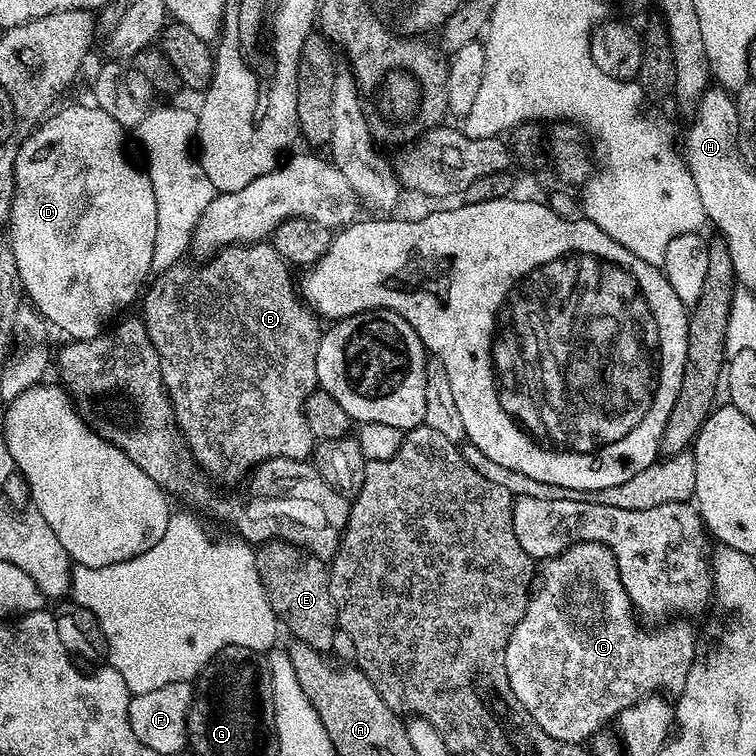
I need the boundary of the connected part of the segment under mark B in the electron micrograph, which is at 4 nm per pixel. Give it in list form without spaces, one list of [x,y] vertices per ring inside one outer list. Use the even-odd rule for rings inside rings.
[[[257,242],[255,244],[232,244],[228,248],[222,248],[215,256],[207,257],[203,262],[196,262],[200,264],[188,264],[189,262],[181,262],[170,266],[165,272],[159,273],[147,285],[146,291],[142,296],[142,304],[144,300],[144,313],[142,313],[142,319],[146,330],[150,334],[150,342],[154,342],[154,350],[158,350],[158,362],[160,363],[160,369],[162,370],[162,382],[164,383],[165,390],[168,391],[168,397],[172,403],[172,414],[176,419],[176,424],[180,428],[180,433],[184,435],[184,442],[189,451],[192,452],[192,459],[207,475],[211,477],[213,481],[225,480],[226,483],[232,484],[235,480],[240,480],[249,475],[255,469],[256,465],[264,464],[267,460],[273,460],[274,458],[286,458],[287,460],[308,460],[312,455],[312,449],[314,447],[314,437],[310,434],[310,426],[306,426],[306,418],[304,417],[304,403],[306,398],[311,392],[317,391],[318,385],[316,383],[316,363],[318,362],[318,346],[320,345],[320,337],[322,335],[322,324],[318,319],[315,312],[304,303],[303,299],[298,295],[297,289],[294,287],[294,280],[288,277],[288,271],[290,271],[290,265],[287,260],[283,260],[278,254],[278,250],[272,247],[268,242]]]

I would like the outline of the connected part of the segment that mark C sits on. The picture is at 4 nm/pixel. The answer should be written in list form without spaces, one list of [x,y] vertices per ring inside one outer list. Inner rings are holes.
[[[582,540],[579,544],[571,544],[562,554],[551,556],[548,560],[543,561],[535,573],[528,597],[528,609],[522,622],[518,622],[518,626],[514,626],[514,634],[510,634],[506,646],[504,665],[506,674],[510,678],[510,690],[514,690],[514,698],[518,698],[518,702],[522,702],[522,706],[526,706],[530,718],[534,718],[534,722],[543,732],[550,734],[550,738],[561,740],[564,744],[583,745],[585,742],[591,741],[592,737],[607,725],[604,724],[607,720],[615,721],[620,713],[631,704],[636,704],[641,698],[660,690],[656,688],[669,688],[672,694],[681,692],[686,682],[686,674],[690,674],[690,666],[696,659],[698,651],[697,635],[695,638],[692,628],[688,624],[691,623],[668,622],[655,630],[641,626],[634,615],[632,600],[626,594],[624,584],[620,581],[620,571],[611,548],[593,540]]]

